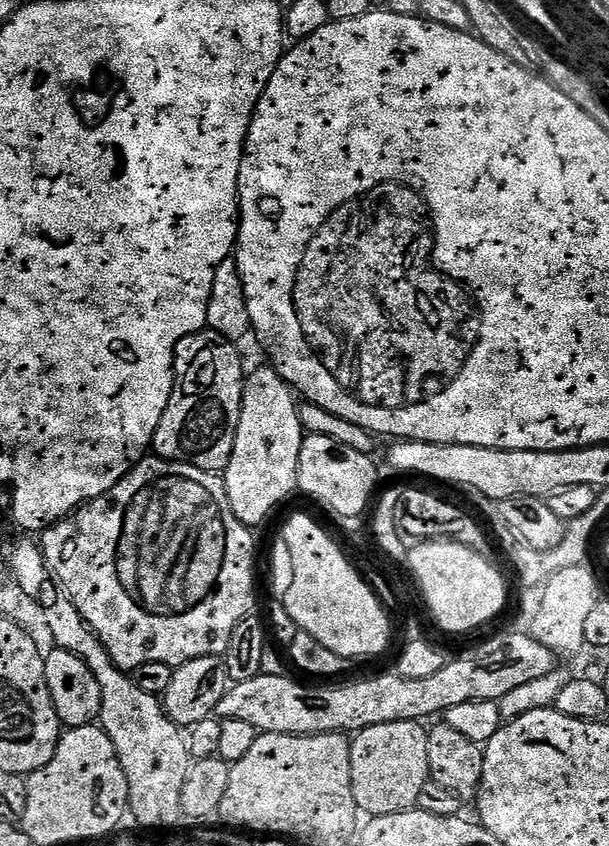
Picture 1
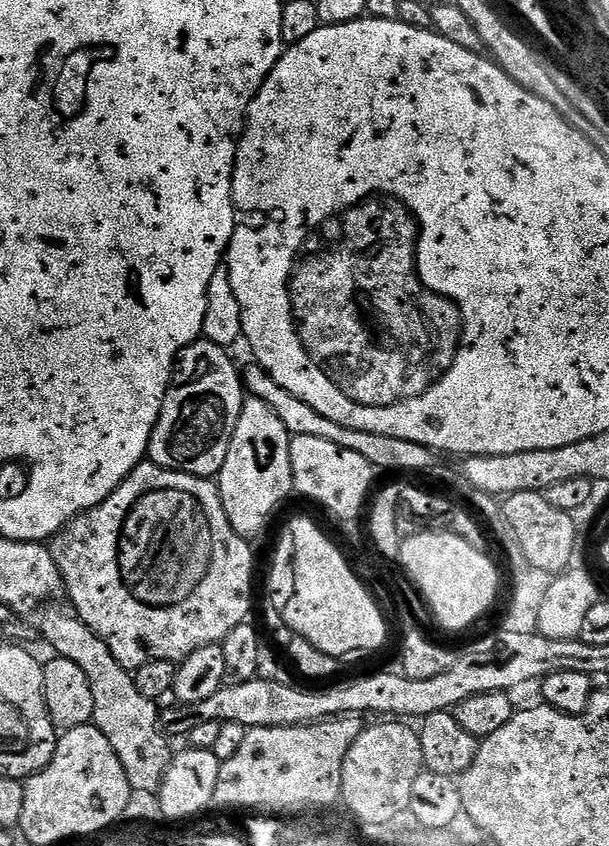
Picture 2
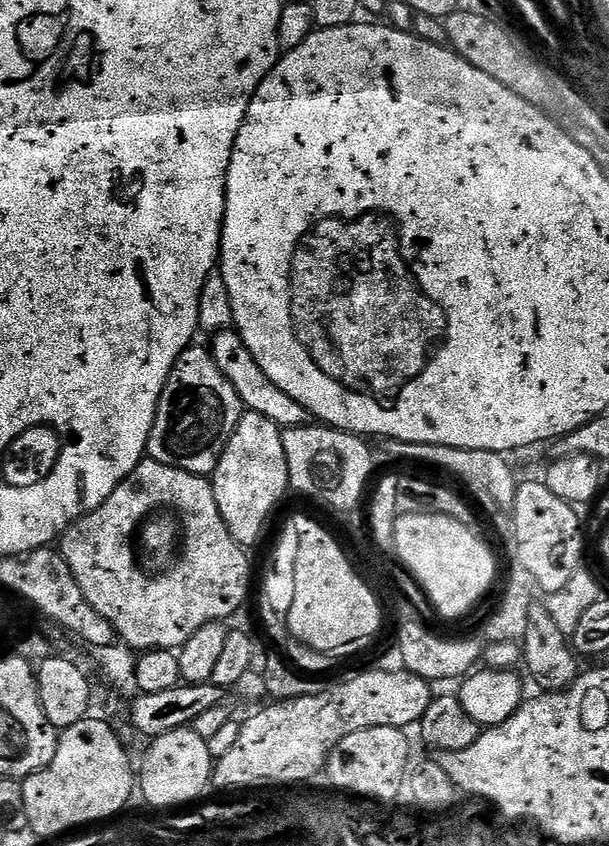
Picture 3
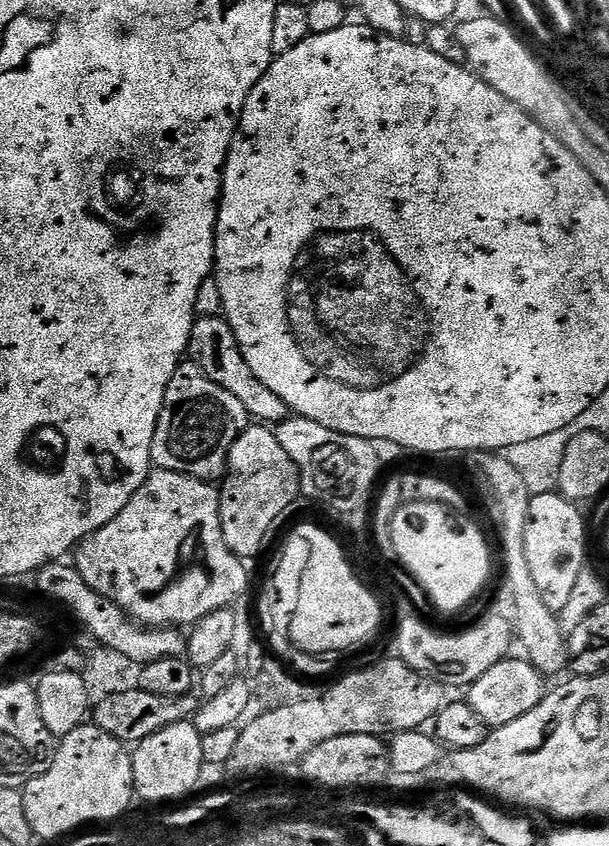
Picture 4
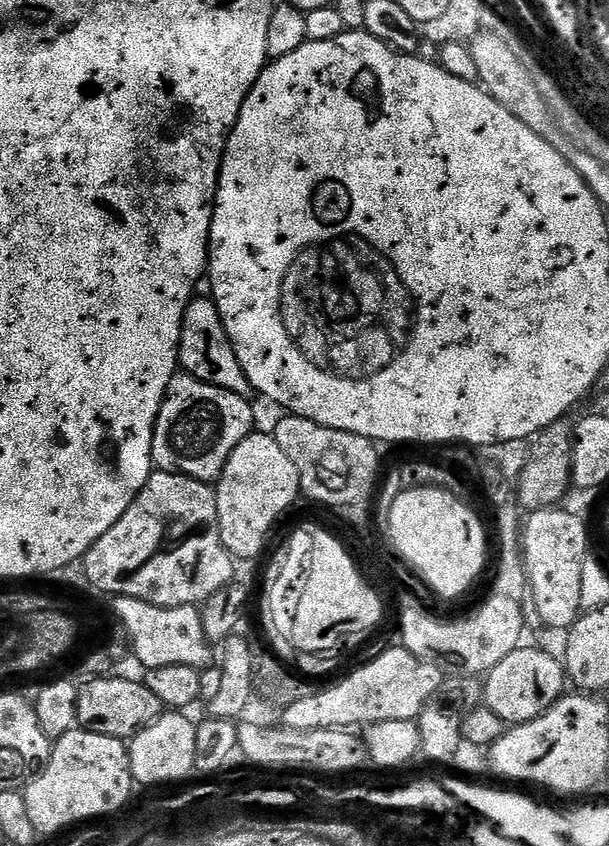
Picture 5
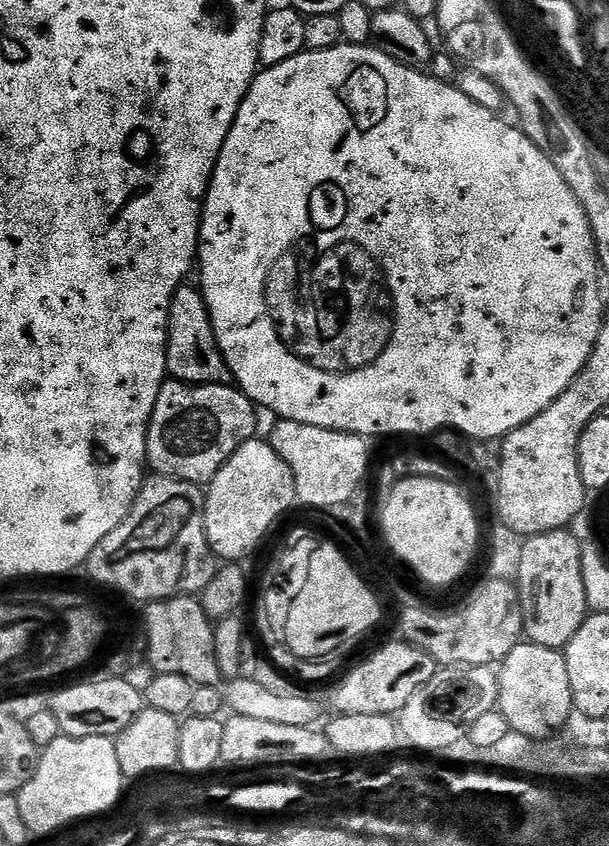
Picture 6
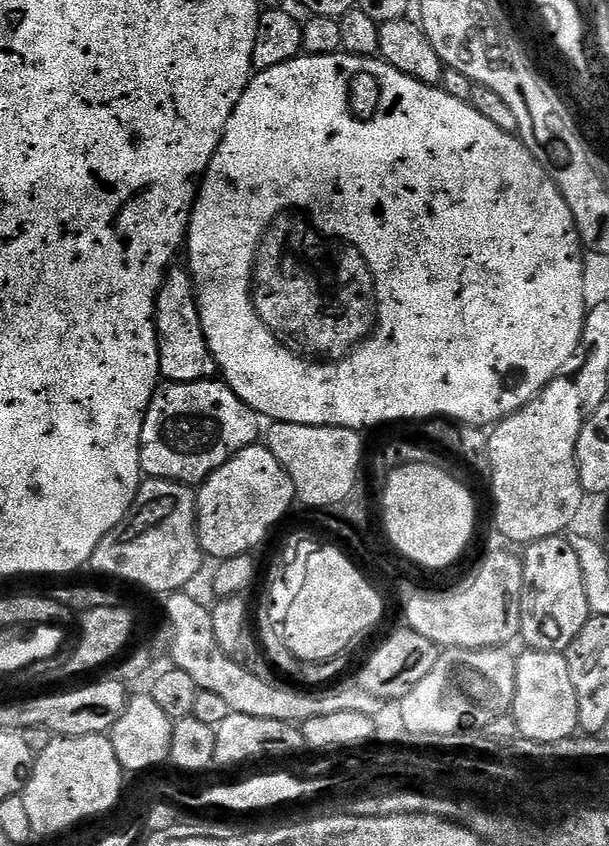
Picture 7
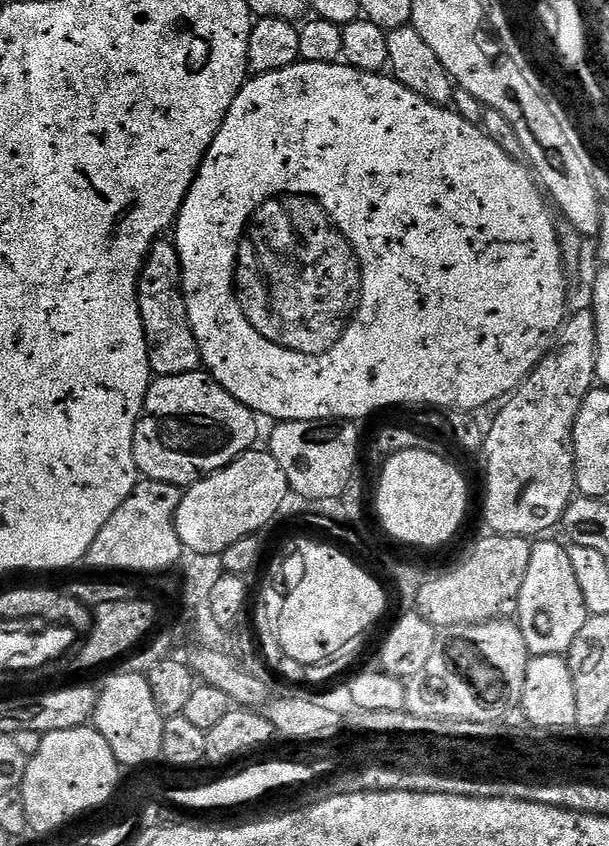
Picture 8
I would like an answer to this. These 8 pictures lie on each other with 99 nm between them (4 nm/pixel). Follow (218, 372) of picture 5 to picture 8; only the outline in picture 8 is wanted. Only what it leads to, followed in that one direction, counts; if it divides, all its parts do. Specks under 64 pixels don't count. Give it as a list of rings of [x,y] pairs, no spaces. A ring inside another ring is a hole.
[[[161,238],[152,242],[152,249],[148,251],[140,272],[138,306],[142,314],[142,326],[146,330],[148,357],[153,373],[156,376],[173,376],[201,371],[198,342],[186,314],[180,255],[171,239]]]

